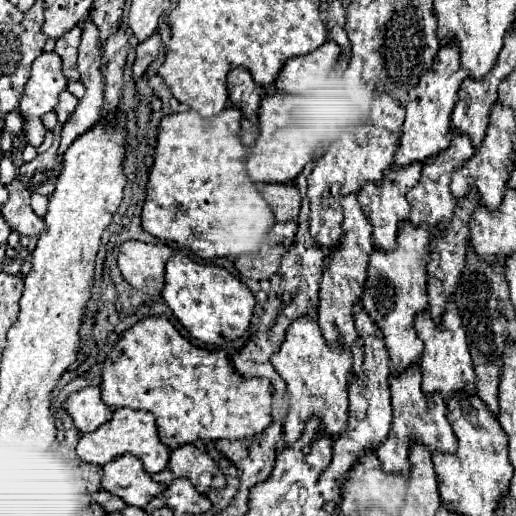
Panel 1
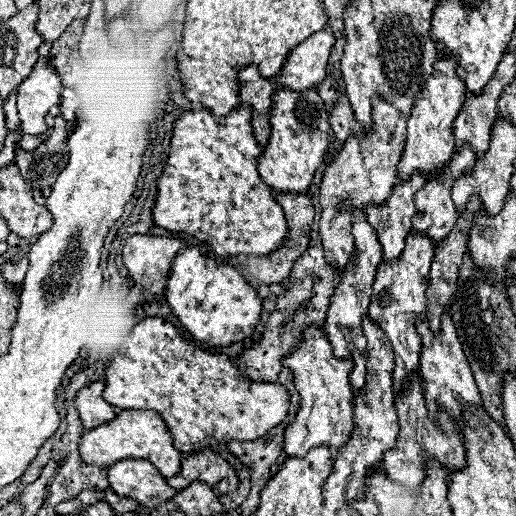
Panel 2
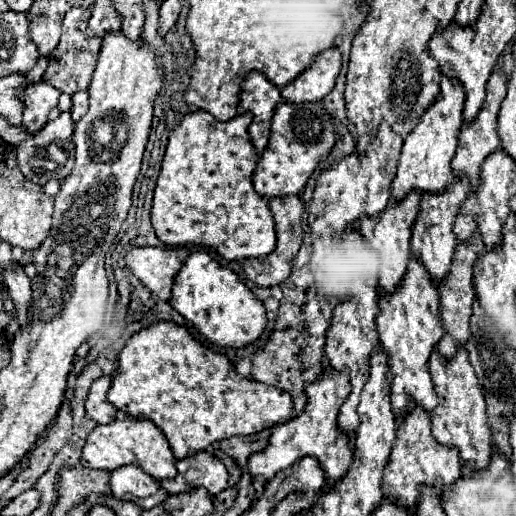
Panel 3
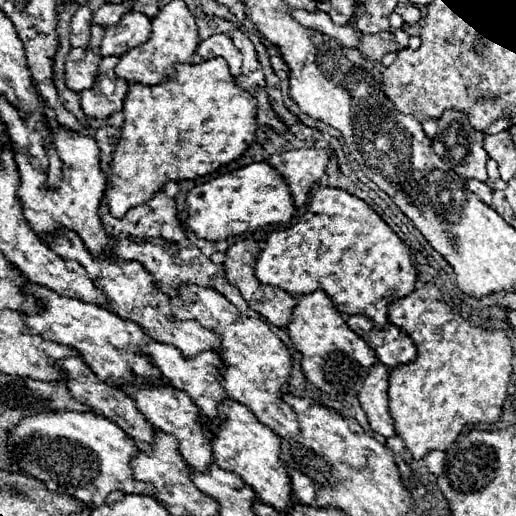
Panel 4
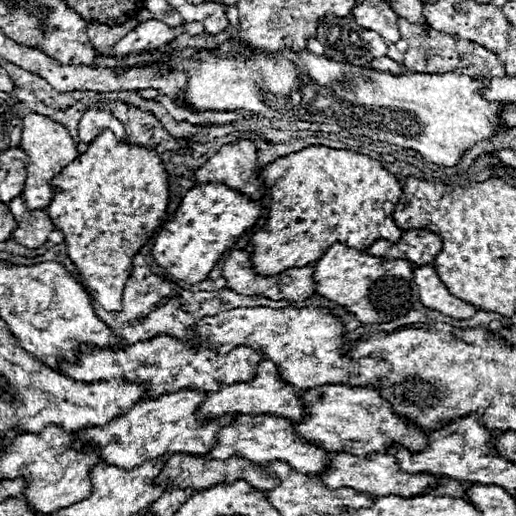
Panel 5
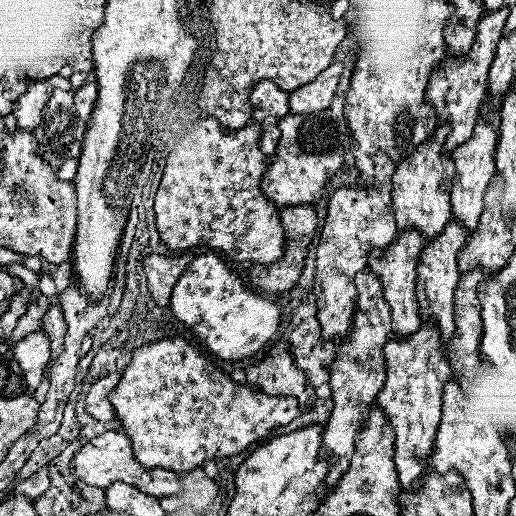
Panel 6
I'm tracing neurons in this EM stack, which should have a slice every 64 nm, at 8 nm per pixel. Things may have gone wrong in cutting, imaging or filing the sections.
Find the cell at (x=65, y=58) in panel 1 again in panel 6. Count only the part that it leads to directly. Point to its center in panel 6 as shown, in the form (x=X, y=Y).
(x=83, y=7)

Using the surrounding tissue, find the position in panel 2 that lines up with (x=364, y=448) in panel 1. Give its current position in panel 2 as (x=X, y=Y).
(x=367, y=450)

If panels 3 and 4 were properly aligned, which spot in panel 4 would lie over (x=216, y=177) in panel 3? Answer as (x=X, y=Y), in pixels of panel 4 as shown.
(x=349, y=265)

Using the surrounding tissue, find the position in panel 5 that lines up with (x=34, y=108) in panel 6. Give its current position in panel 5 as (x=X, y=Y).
(x=370, y=19)

